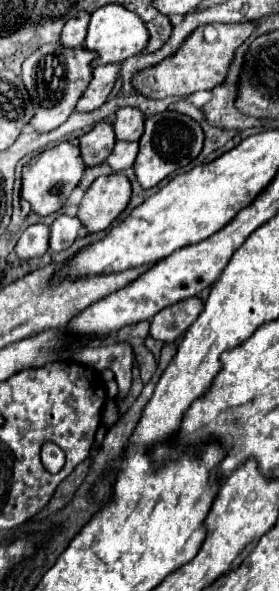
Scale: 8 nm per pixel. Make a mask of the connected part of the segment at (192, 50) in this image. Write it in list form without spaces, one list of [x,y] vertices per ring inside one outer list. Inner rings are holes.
[[[240,22],[240,24],[208,24],[196,28],[192,32],[192,36],[182,44],[182,48],[166,58],[162,64],[152,66],[142,70],[140,74],[136,74],[134,78],[134,88],[138,92],[142,92],[148,98],[168,98],[168,96],[176,96],[176,98],[184,98],[190,96],[198,90],[212,90],[220,84],[224,84],[228,68],[234,60],[234,52],[236,48],[254,32],[256,22]],[[203,32],[203,34],[202,34]],[[216,39],[210,44],[206,40]]]

